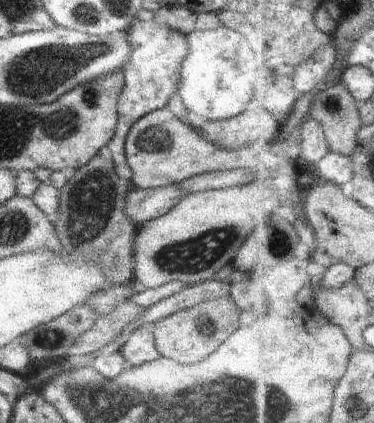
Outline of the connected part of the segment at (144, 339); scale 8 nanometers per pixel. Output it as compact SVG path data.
M138 327L128 337L122 346L120 353L132 366L139 366L162 357L156 349L155 339L152 332Z

